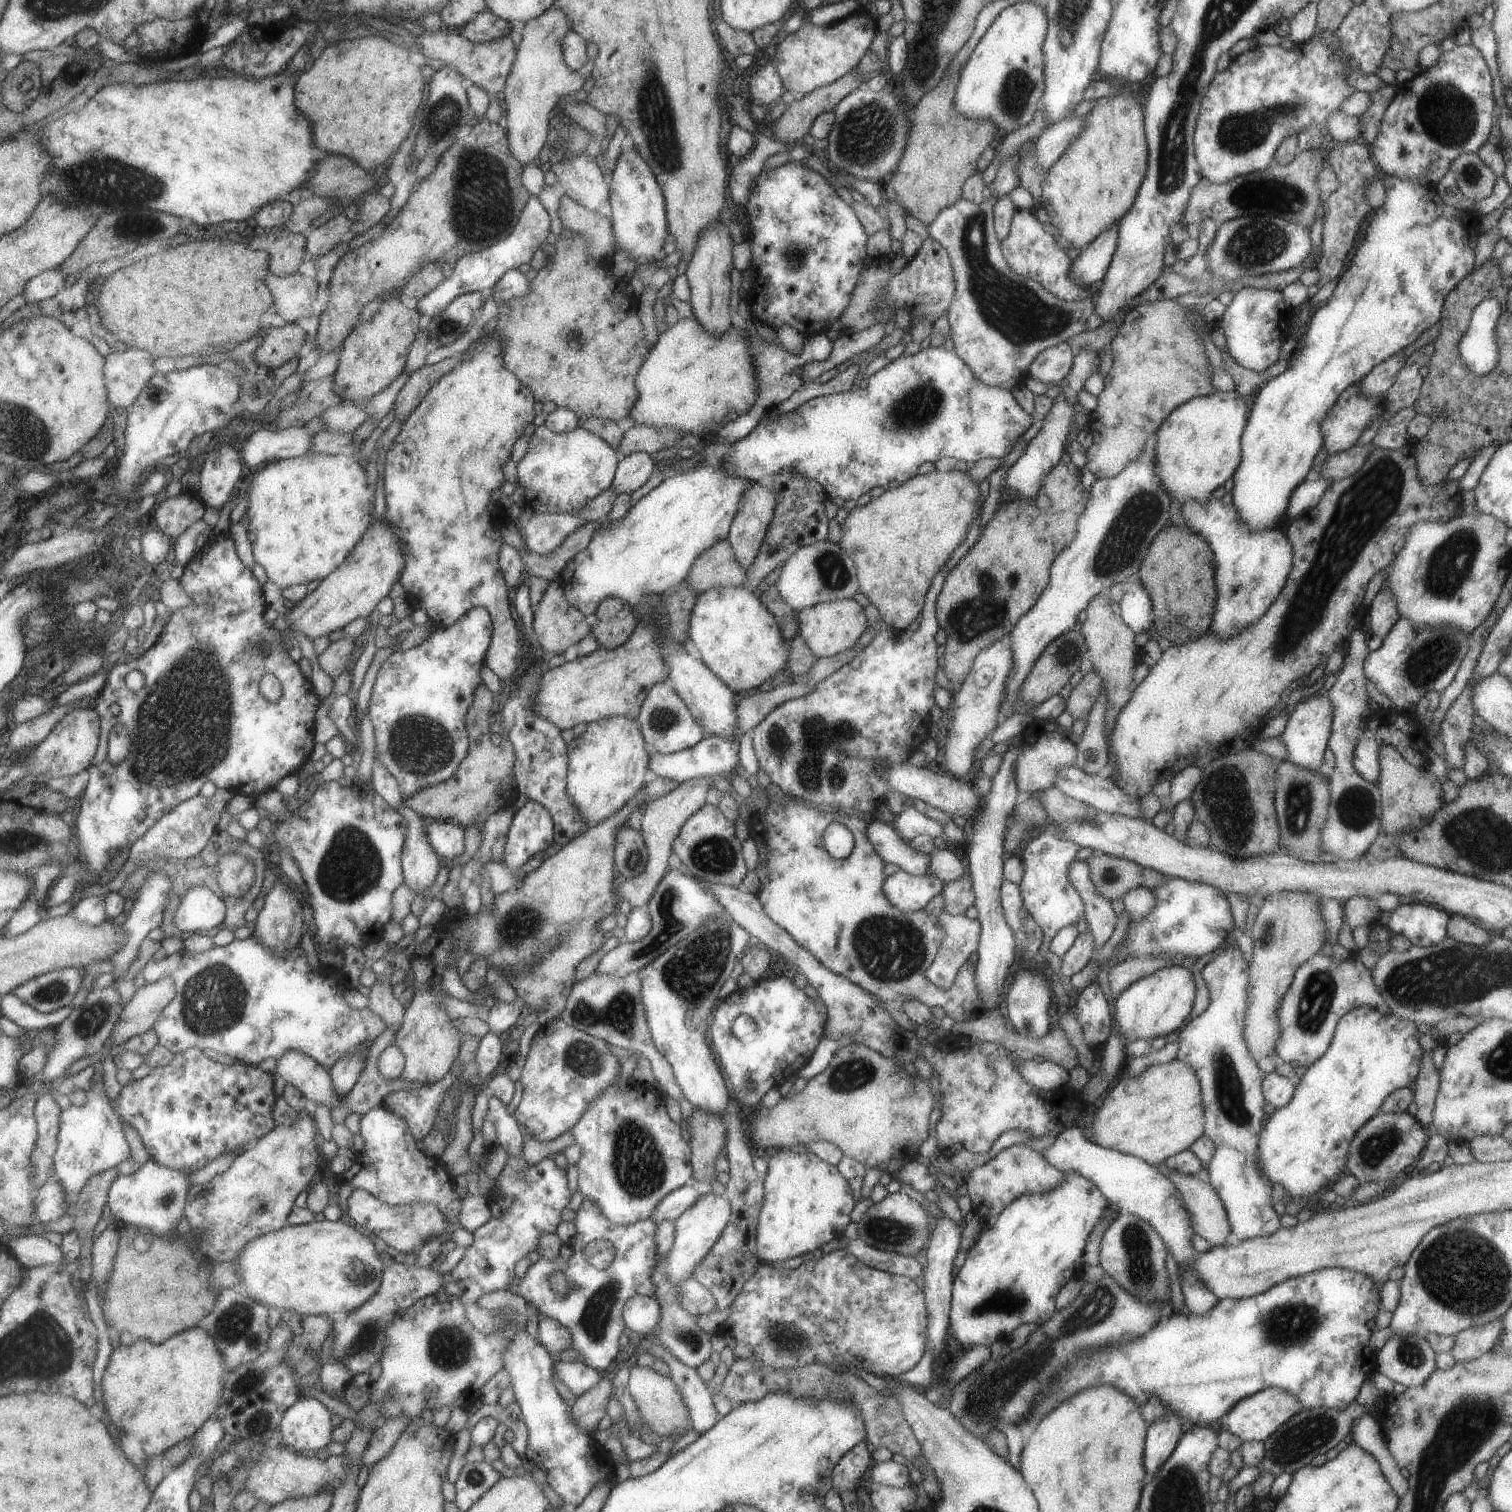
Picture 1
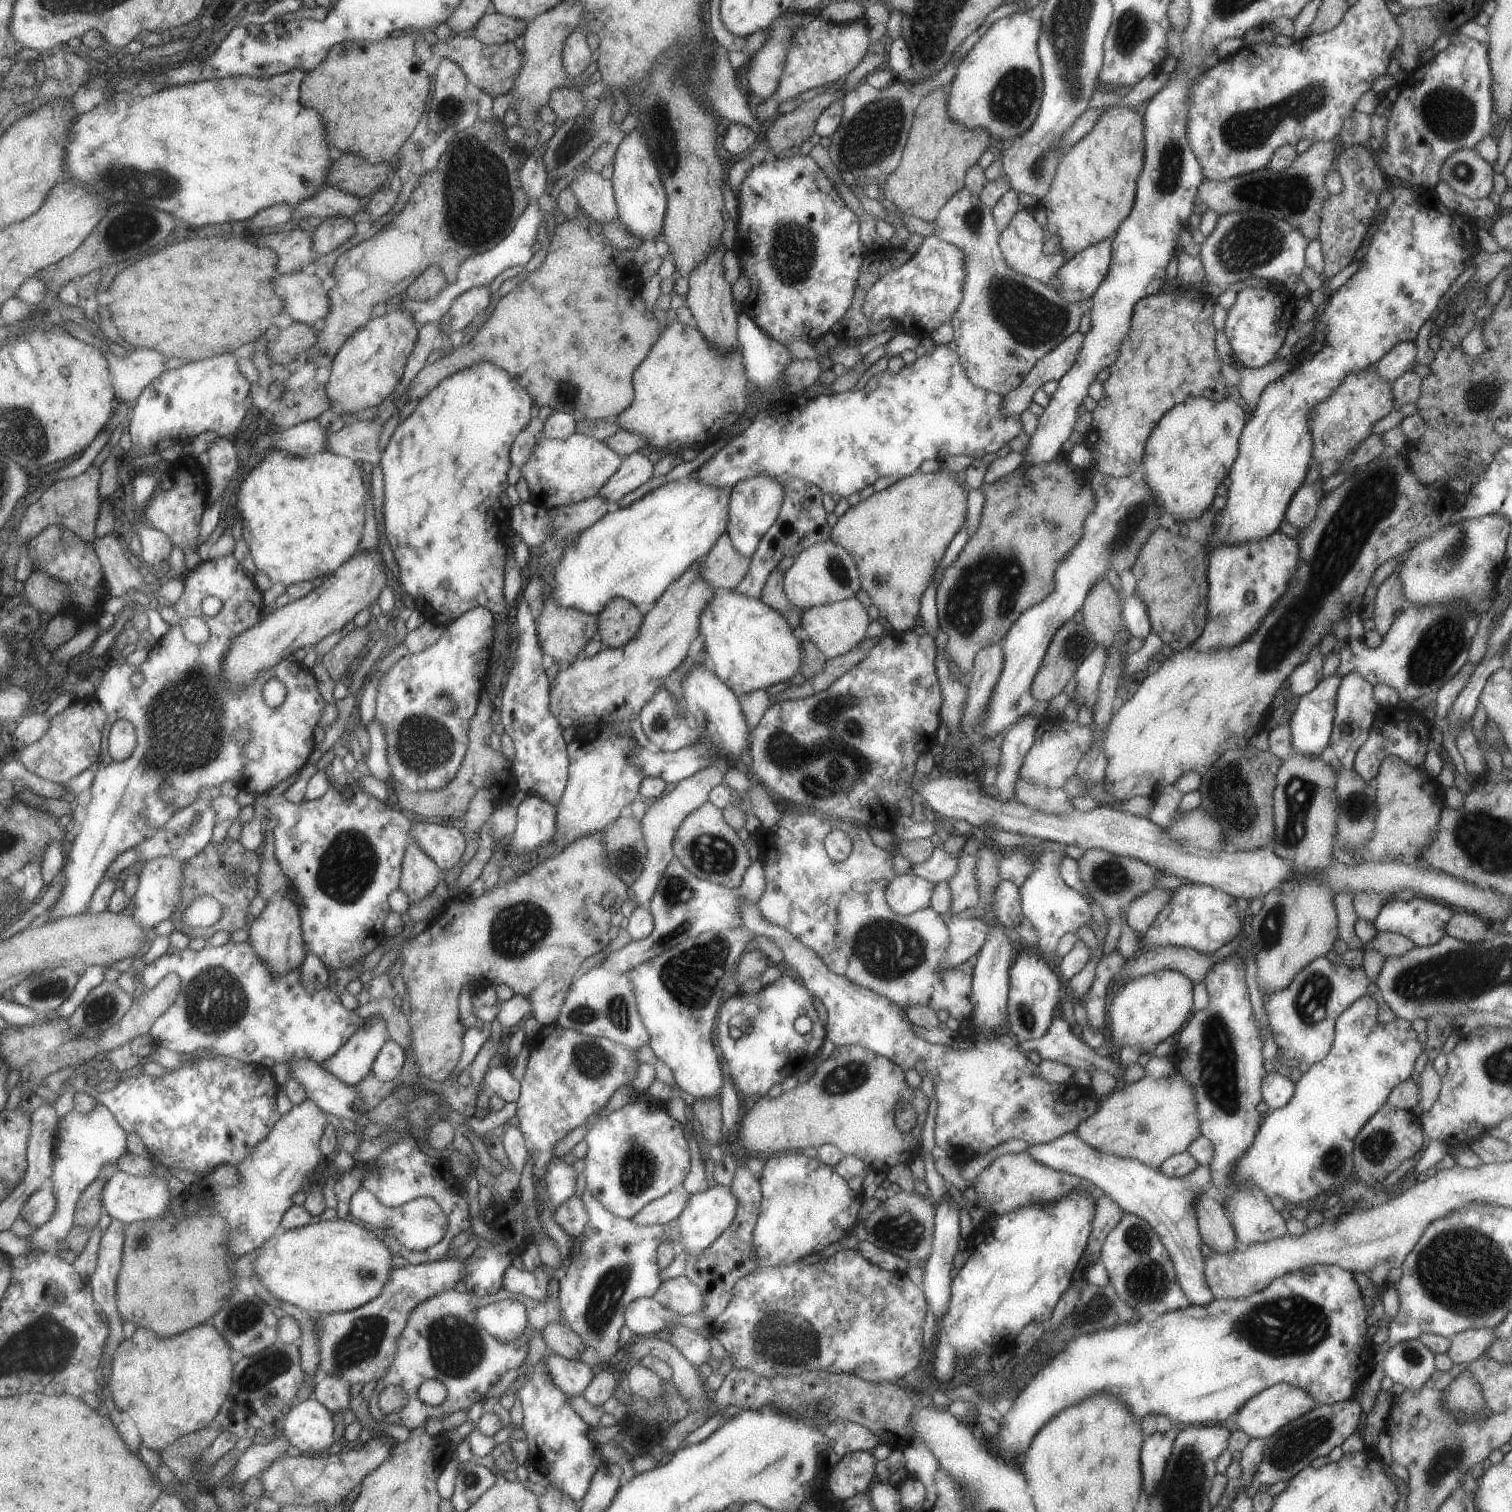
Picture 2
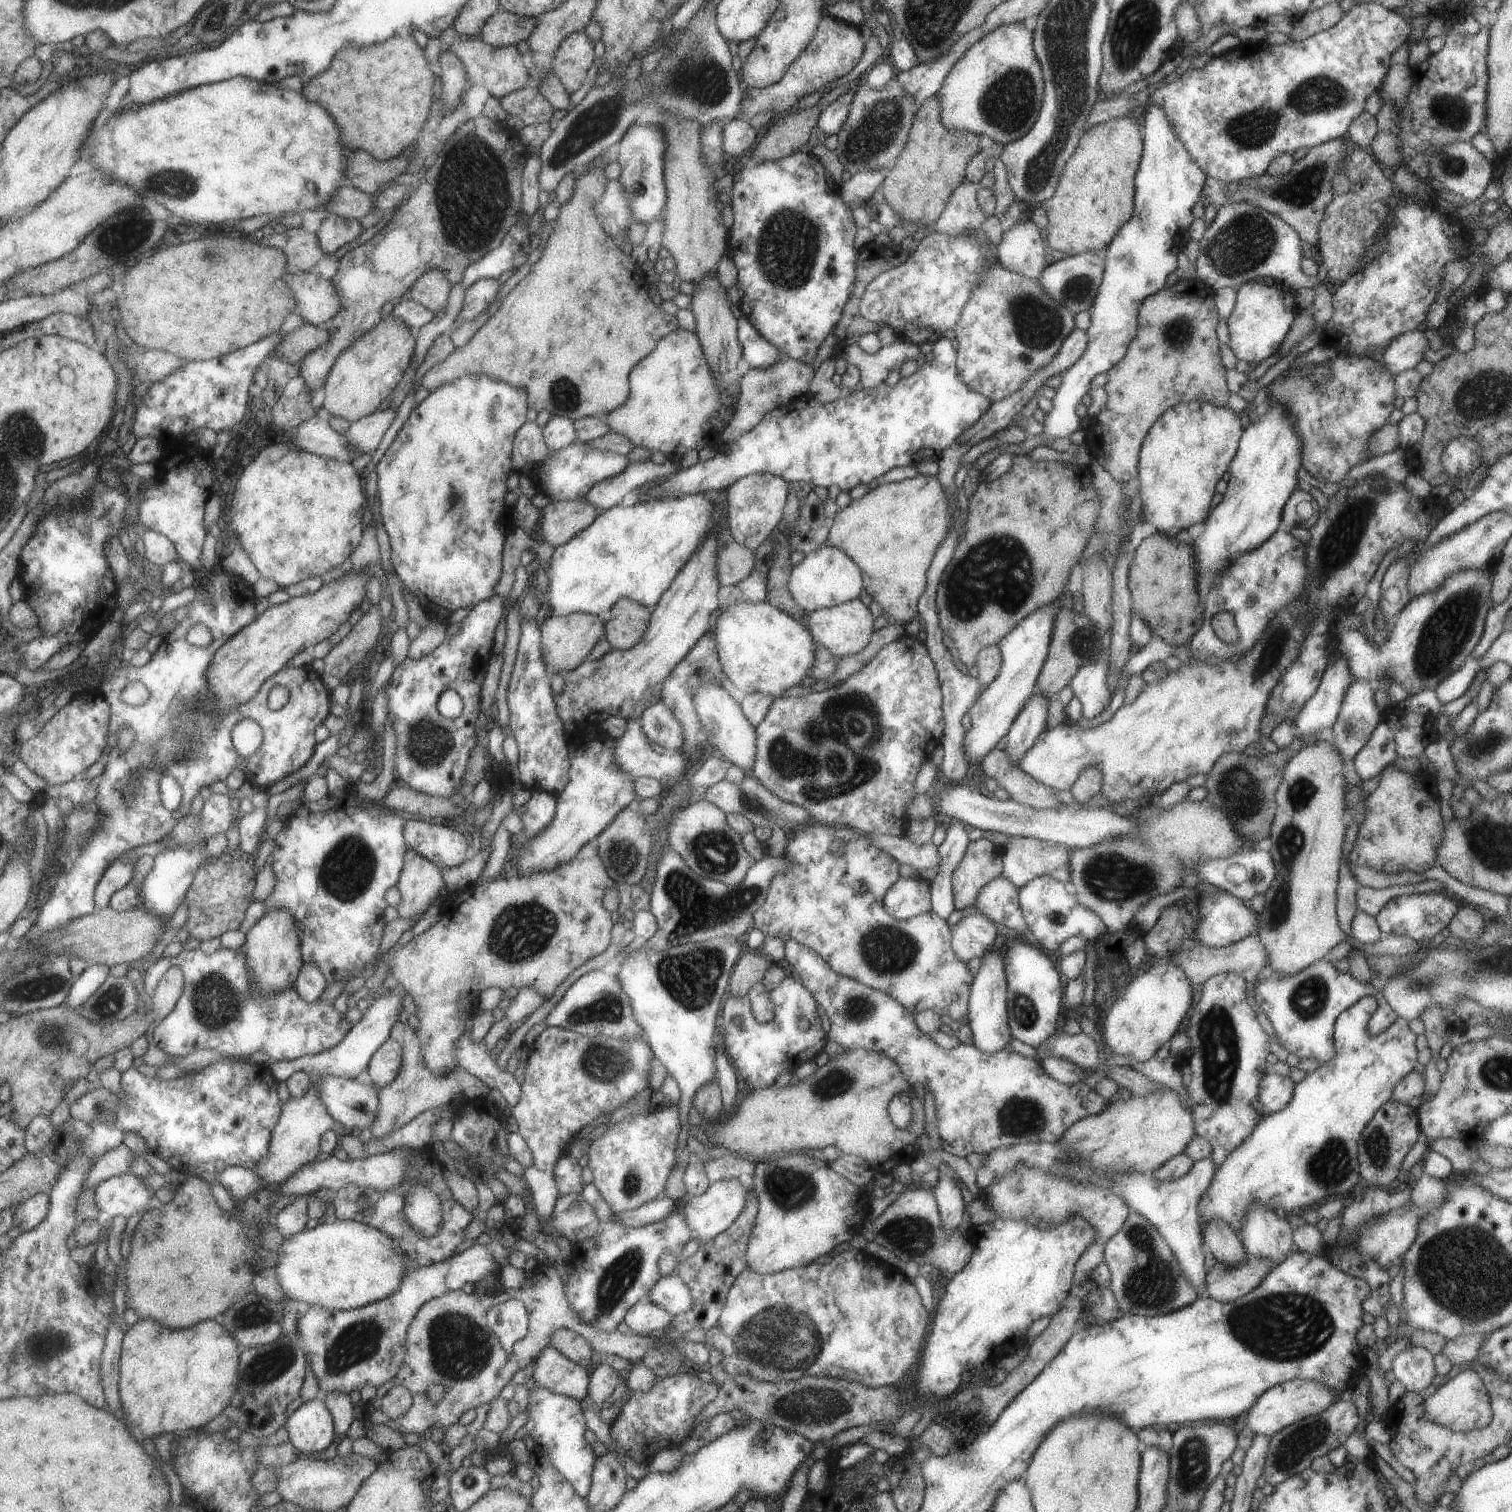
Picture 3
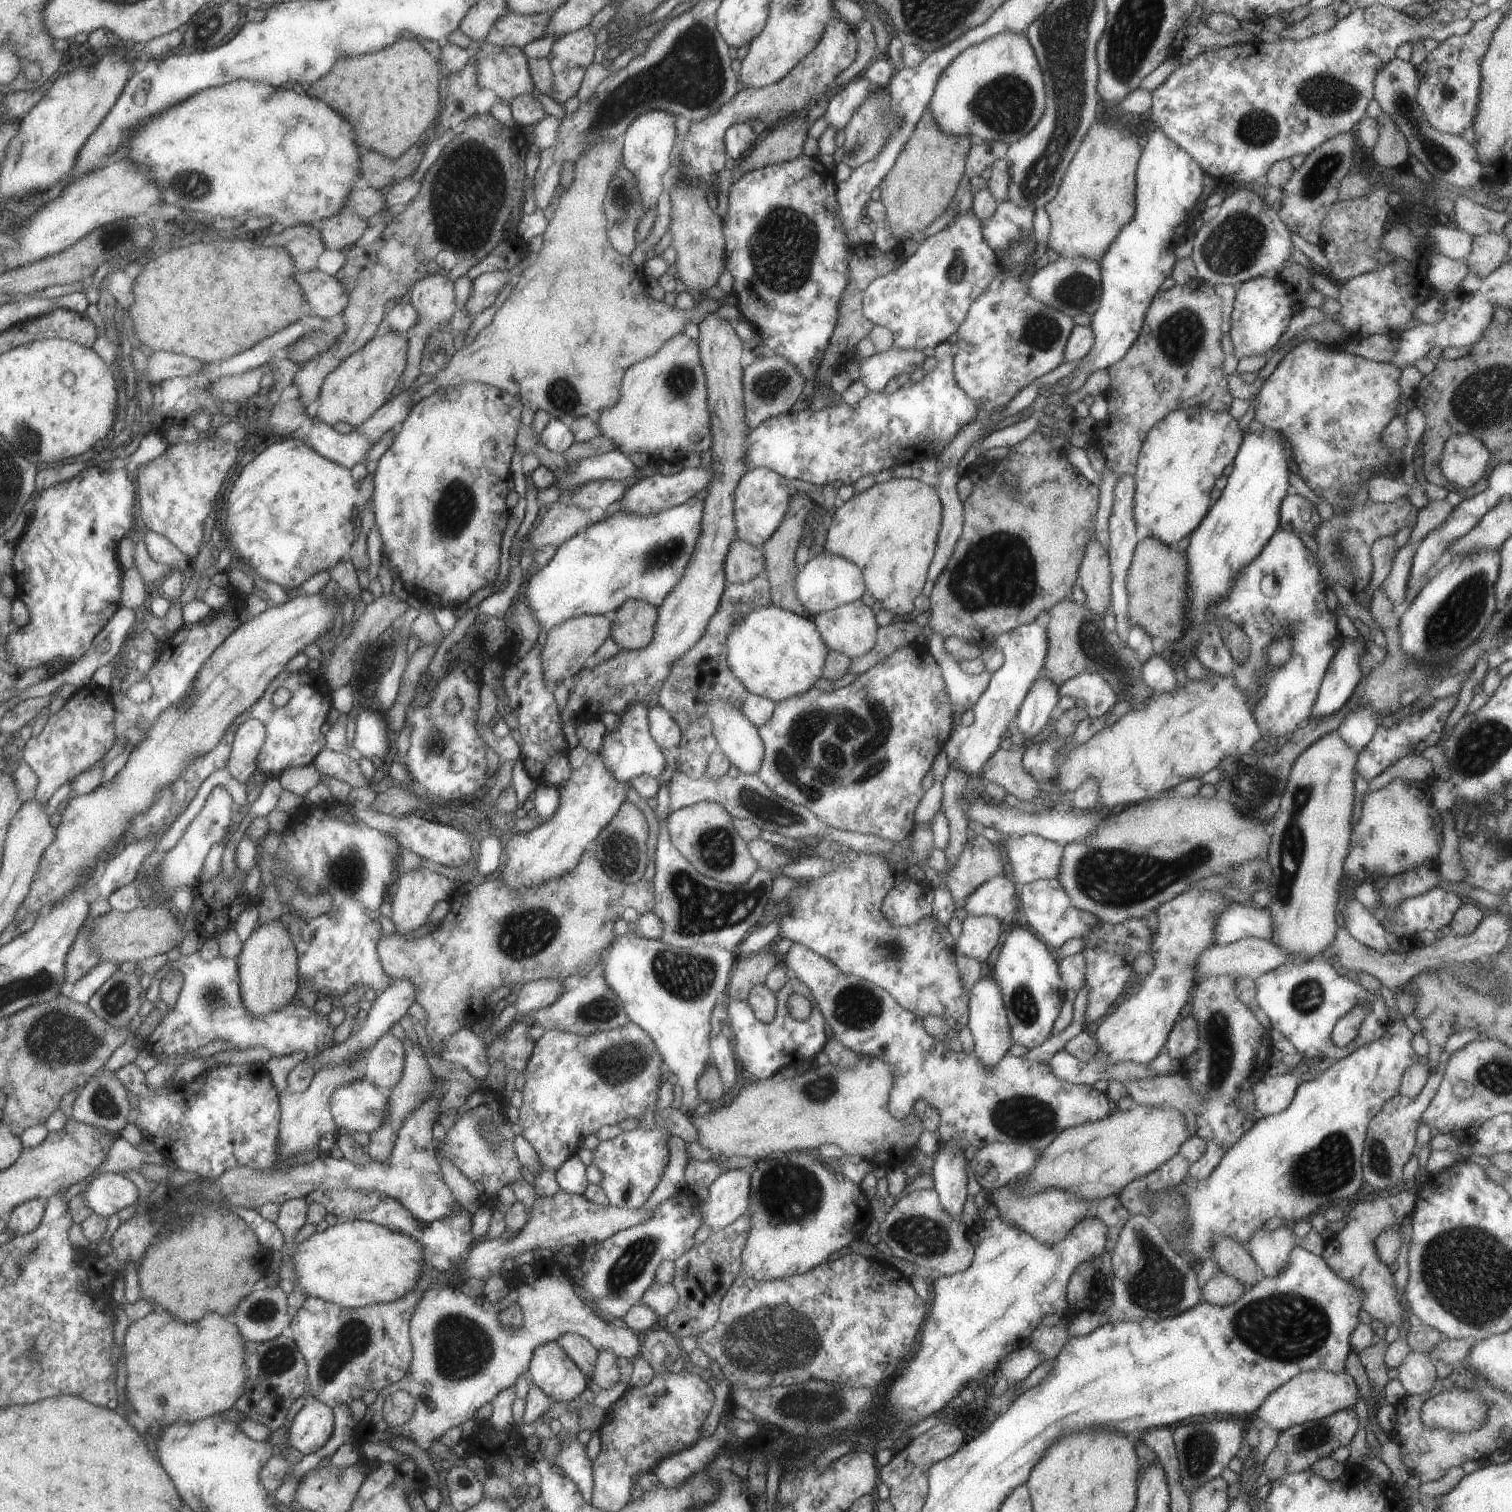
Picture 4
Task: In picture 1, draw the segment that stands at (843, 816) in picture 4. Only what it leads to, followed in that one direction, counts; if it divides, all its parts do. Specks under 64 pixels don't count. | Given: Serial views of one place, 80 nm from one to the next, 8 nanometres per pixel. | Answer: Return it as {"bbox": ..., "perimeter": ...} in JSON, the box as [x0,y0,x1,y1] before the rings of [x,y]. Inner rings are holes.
{"bbox":[750,560,948,821],"perimeter":[[[947,560],[933,574],[921,613],[922,620],[915,632],[883,627],[850,662],[819,680],[809,694],[791,698],[778,705],[751,730],[750,737],[759,764],[758,770],[763,770],[771,783],[778,786],[787,797],[813,807],[834,807],[845,815],[856,815],[861,819],[861,814],[869,814],[871,818],[867,818],[867,821],[875,820],[874,805],[884,804],[883,796],[891,790],[873,771],[873,764],[885,766],[885,758],[891,758],[893,762],[906,762],[911,753],[917,750],[917,746],[930,738],[927,734],[931,724],[929,710],[936,704],[933,688],[941,679],[937,664],[941,649],[934,640],[939,630],[935,602],[947,576],[948,564]]]}

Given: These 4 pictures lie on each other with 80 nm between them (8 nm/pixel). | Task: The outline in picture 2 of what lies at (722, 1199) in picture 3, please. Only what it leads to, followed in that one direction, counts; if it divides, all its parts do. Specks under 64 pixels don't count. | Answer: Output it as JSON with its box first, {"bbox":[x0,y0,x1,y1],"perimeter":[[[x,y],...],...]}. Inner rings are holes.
{"bbox":[675,1185,737,1259],"perimeter":[[[714,1185],[700,1194],[689,1195],[687,1202],[685,1202],[685,1208],[675,1219],[677,1230],[679,1230],[677,1251],[683,1252],[685,1258],[688,1259],[695,1256],[695,1254],[699,1254],[701,1250],[705,1250],[707,1246],[711,1246],[723,1233],[723,1230],[731,1224],[736,1207],[737,1200],[735,1200],[729,1186]]]}

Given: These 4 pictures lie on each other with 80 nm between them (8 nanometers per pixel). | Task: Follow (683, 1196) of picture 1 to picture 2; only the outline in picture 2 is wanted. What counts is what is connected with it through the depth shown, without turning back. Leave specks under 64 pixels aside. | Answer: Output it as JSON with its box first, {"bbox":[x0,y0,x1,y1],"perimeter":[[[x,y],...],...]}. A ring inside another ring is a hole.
{"bbox":[631,1192,689,1226],"perimeter":[[[669,1192],[649,1202],[649,1204],[645,1204],[645,1206],[635,1214],[635,1218],[631,1218],[631,1222],[641,1224],[641,1226],[663,1225],[673,1222],[677,1216],[681,1214],[681,1210],[685,1208],[687,1198],[689,1198],[687,1192],[682,1194]]]}

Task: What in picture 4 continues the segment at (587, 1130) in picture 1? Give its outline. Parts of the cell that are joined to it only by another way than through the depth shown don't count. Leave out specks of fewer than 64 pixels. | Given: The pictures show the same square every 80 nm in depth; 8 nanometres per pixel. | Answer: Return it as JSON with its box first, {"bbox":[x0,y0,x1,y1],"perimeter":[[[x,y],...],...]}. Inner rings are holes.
{"bbox":[591,1124,670,1209],"perimeter":[[[659,1124],[651,1128],[635,1128],[621,1132],[612,1140],[599,1142],[591,1150],[591,1164],[601,1174],[599,1186],[605,1194],[608,1205],[619,1209],[637,1209],[645,1204],[654,1188],[659,1183],[663,1169],[669,1161],[667,1141],[670,1132]]]}

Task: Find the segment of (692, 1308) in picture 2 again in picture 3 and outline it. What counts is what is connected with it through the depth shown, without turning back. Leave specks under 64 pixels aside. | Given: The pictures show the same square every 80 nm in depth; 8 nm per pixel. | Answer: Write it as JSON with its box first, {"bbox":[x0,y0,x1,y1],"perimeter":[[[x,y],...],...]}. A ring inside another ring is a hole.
{"bbox":[646,1273,693,1316],"perimeter":[[[674,1273],[670,1276],[660,1276],[646,1298],[649,1298],[654,1306],[663,1308],[671,1316],[691,1309],[691,1304],[693,1304],[689,1288]]]}

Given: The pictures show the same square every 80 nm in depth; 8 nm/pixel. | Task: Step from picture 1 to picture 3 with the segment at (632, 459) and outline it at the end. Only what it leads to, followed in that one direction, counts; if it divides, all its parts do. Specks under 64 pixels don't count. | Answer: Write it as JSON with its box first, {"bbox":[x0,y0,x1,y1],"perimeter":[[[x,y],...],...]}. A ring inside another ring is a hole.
{"bbox":[583,460,680,512],"perimeter":[[[649,460],[645,462],[630,461],[619,474],[597,482],[583,499],[593,506],[601,508],[601,511],[604,512],[606,509],[620,505],[623,496],[631,490],[637,489],[659,476],[671,475],[680,470],[680,464],[670,460],[661,465],[655,465]]]}

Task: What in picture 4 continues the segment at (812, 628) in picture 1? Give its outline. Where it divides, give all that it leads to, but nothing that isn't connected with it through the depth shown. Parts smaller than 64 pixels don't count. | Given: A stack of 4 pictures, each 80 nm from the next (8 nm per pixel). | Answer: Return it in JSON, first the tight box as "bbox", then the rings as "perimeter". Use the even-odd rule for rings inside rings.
{"bbox":[813,599,877,658],"perimeter":[[[860,599],[853,600],[849,604],[837,606],[832,610],[825,610],[814,615],[813,624],[823,640],[823,644],[830,651],[835,651],[847,658],[856,658],[867,654],[873,644],[875,644],[877,624],[875,622],[875,614],[871,609],[867,608]]]}

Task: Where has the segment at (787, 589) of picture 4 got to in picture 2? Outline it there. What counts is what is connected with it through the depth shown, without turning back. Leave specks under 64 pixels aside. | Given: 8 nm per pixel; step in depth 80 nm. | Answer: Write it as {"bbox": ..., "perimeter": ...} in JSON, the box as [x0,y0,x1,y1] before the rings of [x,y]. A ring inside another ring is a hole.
{"bbox":[761,569,802,630],"perimeter":[[[774,569],[761,590],[761,600],[785,618],[793,630],[799,629],[802,611],[789,603],[783,592],[783,572]]]}

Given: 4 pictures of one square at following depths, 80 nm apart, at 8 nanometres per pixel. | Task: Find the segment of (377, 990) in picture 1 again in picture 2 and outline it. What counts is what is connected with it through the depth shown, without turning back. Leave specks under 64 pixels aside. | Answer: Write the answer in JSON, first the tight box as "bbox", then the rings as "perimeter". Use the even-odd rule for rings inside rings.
{"bbox":[352,999,411,1051],"perimeter":[[[374,999],[352,1010],[359,1018],[366,1019],[369,1016],[377,1016],[385,1022],[385,1028],[392,1042],[397,1042],[403,1051],[411,1044],[409,1038],[409,1024],[401,1010],[391,1002],[391,999]]]}

